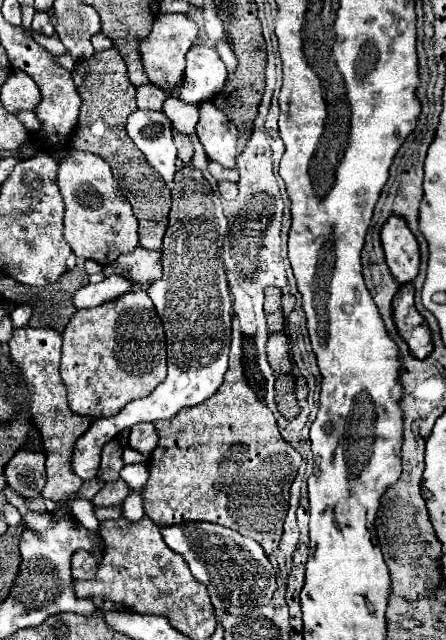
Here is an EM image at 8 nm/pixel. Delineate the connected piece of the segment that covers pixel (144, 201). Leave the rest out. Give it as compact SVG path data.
M116 47L94 53L92 57L80 59L76 63L72 79L76 83L76 91L82 97L82 105L70 147L94 153L112 167L112 173L138 219L140 245L150 251L160 251L162 239L168 229L170 191L162 181L162 177L150 167L142 151L132 143L132 139L126 133L126 117L130 117L138 107L136 107L136 87L130 83L126 75L124 59L120 57Z

